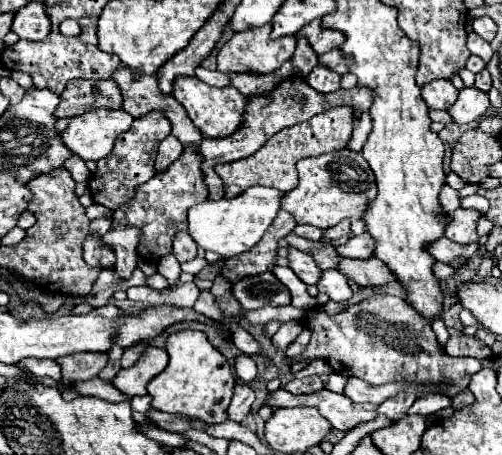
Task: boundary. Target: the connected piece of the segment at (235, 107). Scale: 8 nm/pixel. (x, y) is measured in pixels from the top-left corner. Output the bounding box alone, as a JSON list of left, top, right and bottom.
[172,75,246,137]

